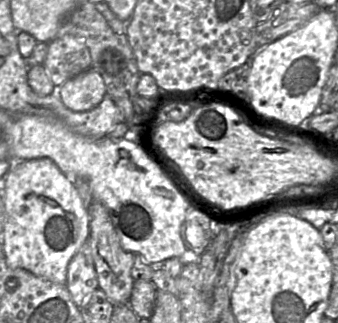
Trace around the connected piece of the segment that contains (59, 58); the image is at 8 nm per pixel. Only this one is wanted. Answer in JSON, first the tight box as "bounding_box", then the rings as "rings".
{"bounding_box":[43,35,91,88],"rings":[[[65,35],[49,42],[43,66],[52,83],[59,88],[69,79],[89,70],[91,62],[85,43],[74,36]]]}

